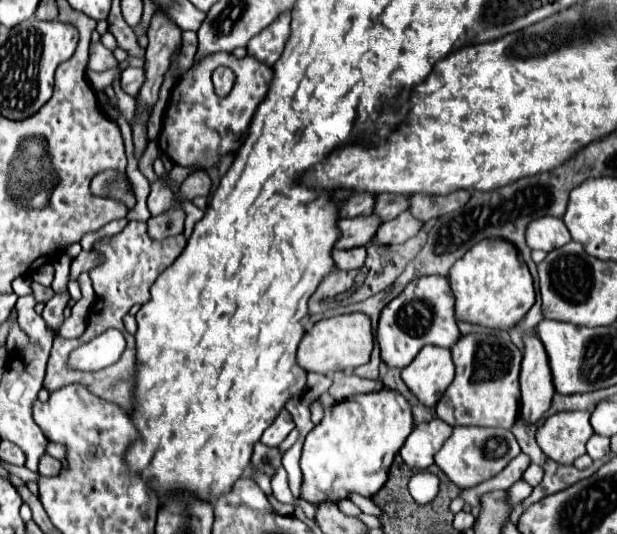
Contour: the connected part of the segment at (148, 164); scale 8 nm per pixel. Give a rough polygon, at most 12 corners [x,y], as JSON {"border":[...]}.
{"border":[[149,143],[139,159],[139,171],[149,179],[159,179],[153,173],[155,143]]}

